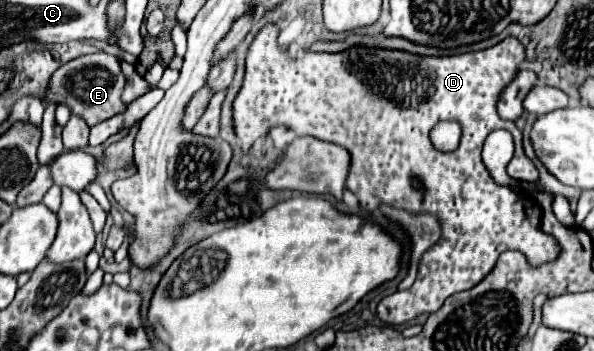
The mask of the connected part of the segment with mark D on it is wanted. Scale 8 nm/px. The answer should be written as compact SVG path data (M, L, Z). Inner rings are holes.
M266 24L256 40L252 42L250 50L248 50L248 56L246 56L246 76L244 76L244 82L242 82L242 88L234 100L234 126L236 126L236 136L238 136L238 144L242 146L242 150L246 152L260 136L268 134L270 128L278 126L278 124L284 124L292 130L296 130L298 136L314 136L314 138L320 138L320 140L326 140L326 142L334 142L338 146L344 146L348 152L352 152L352 166L350 166L350 174L348 174L348 180L346 180L346 186L348 190L352 190L358 200L360 200L360 206L368 212L372 212L374 208L378 208L380 204L390 204L390 206L396 206L396 208L410 208L410 212L438 212L438 216L442 216L442 238L422 256L420 260L420 268L418 268L418 278L416 282L412 284L410 290L406 292L394 292L392 296L386 296L380 304L378 304L378 318L386 324L392 324L392 326L400 326L400 324L408 324L412 322L418 314L422 312L436 312L442 308L444 300L456 292L462 292L462 290L470 290L474 288L478 282L484 280L484 276L494 268L496 260L498 260L498 254L506 252L506 250L518 250L522 254L526 254L526 258L532 262L532 264L542 264L544 260L554 260L554 256L558 256L558 244L554 244L552 236L544 234L542 228L540 228L540 218L542 218L542 212L538 208L536 202L532 200L526 200L526 198L520 198L518 194L514 194L510 188L504 188L504 186L498 186L490 176L488 176L488 170L484 168L484 162L480 158L480 152L482 152L482 144L486 140L486 136L498 128L504 128L508 130L514 138L516 138L516 154L514 158L510 160L508 164L508 174L516 180L522 180L522 182L536 182L538 178L538 170L536 166L526 158L524 150L522 150L522 134L520 130L514 126L514 122L510 120L502 120L496 112L496 100L500 96L500 92L506 88L506 84L510 80L514 80L516 72L518 72L518 64L524 60L524 48L522 44L518 44L518 40L514 38L506 38L504 42L500 42L498 46L494 48L488 48L488 50L482 50L482 52L470 52L470 54L458 54L458 56L442 56L442 58L416 58L412 54L404 54L404 52L394 52L394 50L368 50L368 48L350 48L346 52L340 52L340 54L316 54L316 52L304 52L304 58L302 60L288 60L288 54L282 52L282 48L278 46L278 28L274 24ZM440 120L458 120L462 124L462 140L460 140L460 146L458 150L454 152L438 152L432 142L430 142L430 130L436 122ZM416 176L422 176L424 178L424 190L426 192L412 192L412 178Z

